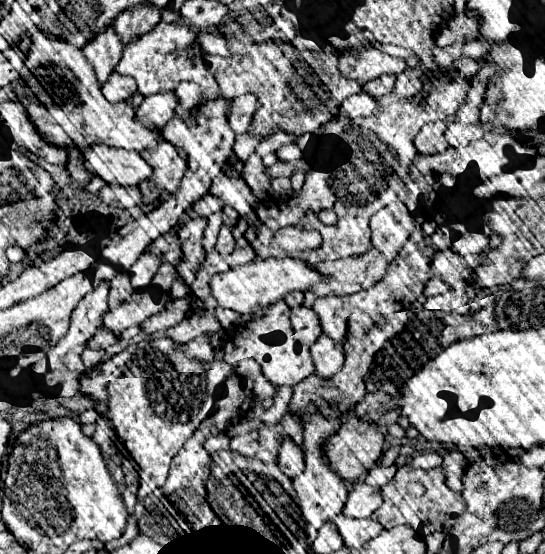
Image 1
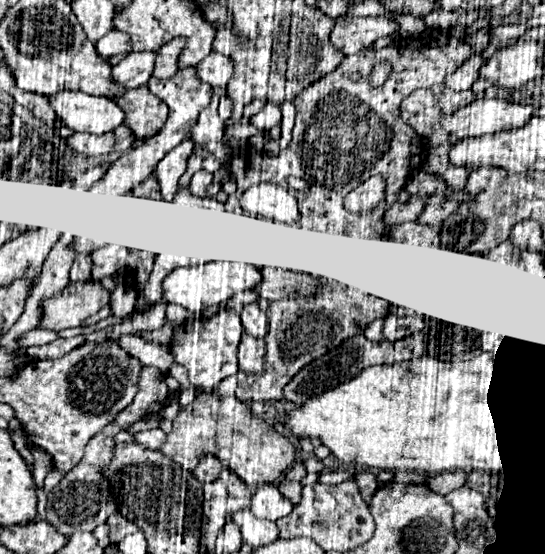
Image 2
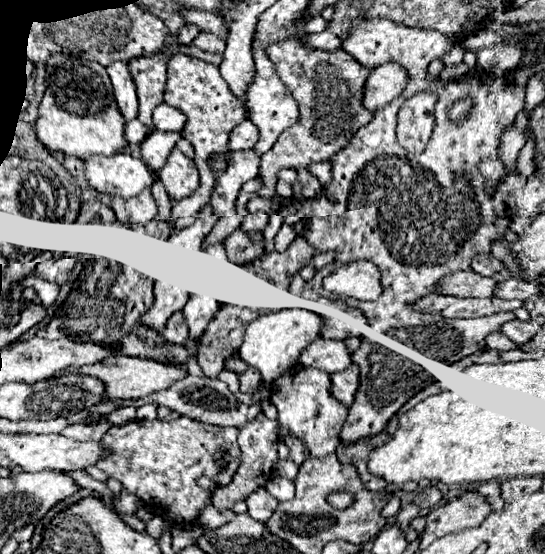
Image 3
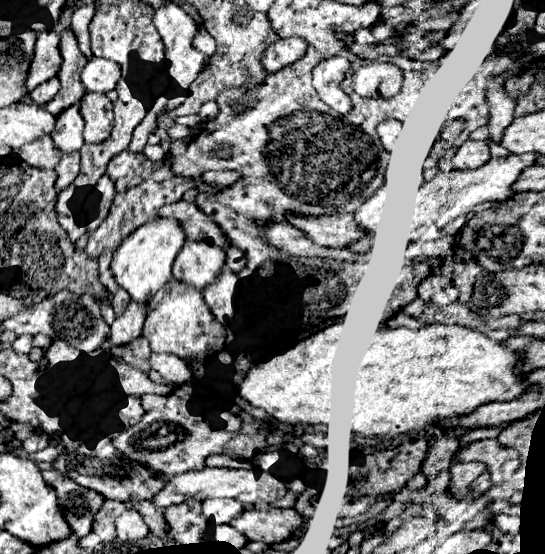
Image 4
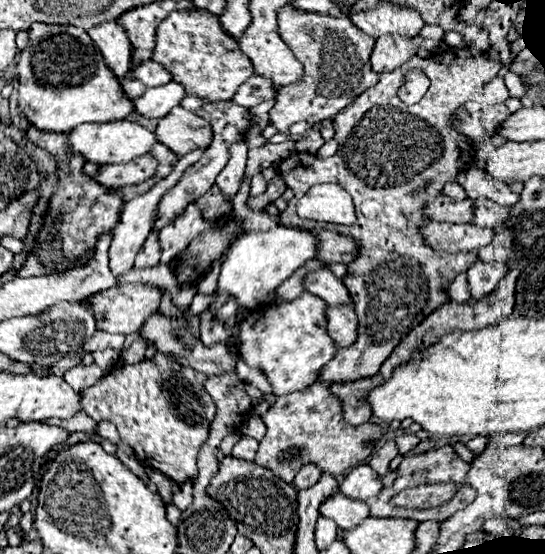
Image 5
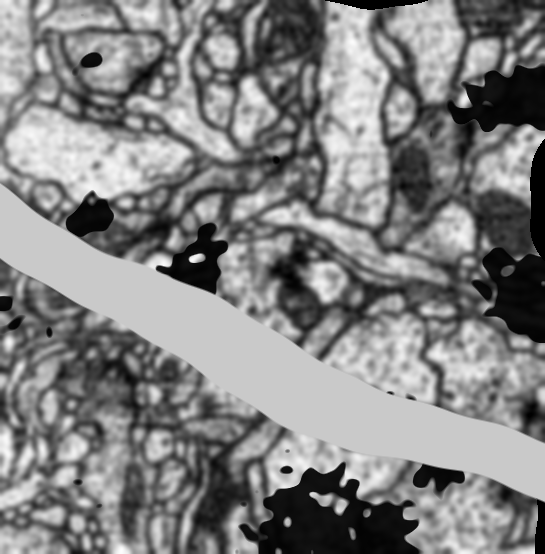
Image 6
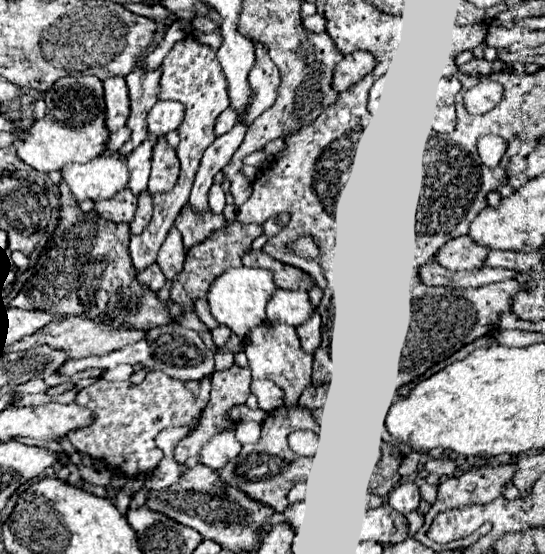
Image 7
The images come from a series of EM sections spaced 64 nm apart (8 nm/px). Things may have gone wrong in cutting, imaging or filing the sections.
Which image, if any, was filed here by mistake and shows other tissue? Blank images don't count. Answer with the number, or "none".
6

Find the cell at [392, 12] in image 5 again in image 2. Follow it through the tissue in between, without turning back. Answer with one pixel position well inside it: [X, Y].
[333, 7]

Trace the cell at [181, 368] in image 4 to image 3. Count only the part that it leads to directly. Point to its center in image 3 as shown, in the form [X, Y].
[298, 451]

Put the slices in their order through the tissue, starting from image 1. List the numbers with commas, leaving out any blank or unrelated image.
1, 2, 5, 3, 7, 4

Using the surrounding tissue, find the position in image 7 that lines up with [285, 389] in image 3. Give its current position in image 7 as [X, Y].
[260, 343]

